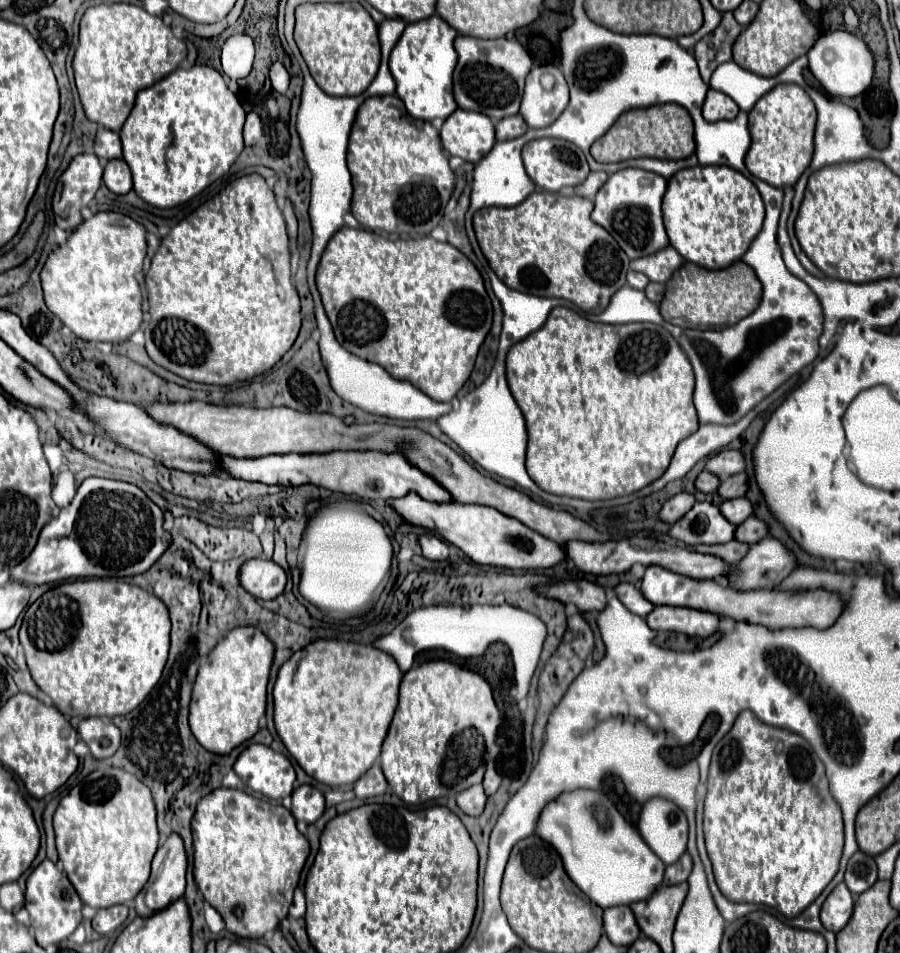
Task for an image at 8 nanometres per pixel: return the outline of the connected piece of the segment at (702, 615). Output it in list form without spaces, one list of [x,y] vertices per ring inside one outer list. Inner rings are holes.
[[[657,606],[645,620],[653,630],[681,632],[699,638],[709,638],[719,630],[719,616],[691,608]]]

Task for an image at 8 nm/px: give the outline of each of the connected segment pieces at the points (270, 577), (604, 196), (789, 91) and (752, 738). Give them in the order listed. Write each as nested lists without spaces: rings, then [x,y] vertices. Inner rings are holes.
[[[251,558],[251,560],[245,560],[239,568],[241,588],[245,588],[249,594],[261,600],[277,598],[283,592],[285,582],[287,582],[285,570],[273,560]]]
[[[641,168],[619,170],[611,174],[607,184],[599,190],[591,218],[617,240],[621,250],[631,260],[641,256],[651,256],[657,250],[669,246],[661,212],[661,200],[665,190],[667,190],[667,180],[655,172],[647,172]]]
[[[779,84],[777,88],[767,92],[749,112],[751,148],[745,156],[747,170],[775,188],[795,186],[813,158],[815,122],[815,104],[801,86]]]
[[[743,710],[733,728],[715,746],[709,768],[703,830],[715,880],[723,896],[771,906],[787,918],[799,916],[839,870],[843,818],[839,804],[829,792],[823,762],[803,736],[763,724],[751,710]]]

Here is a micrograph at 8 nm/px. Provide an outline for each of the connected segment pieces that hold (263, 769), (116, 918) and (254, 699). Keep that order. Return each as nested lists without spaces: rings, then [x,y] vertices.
[[[263,744],[245,748],[233,768],[249,788],[273,800],[291,796],[293,792],[295,768],[291,760]]]
[[[117,904],[111,908],[101,908],[97,912],[97,916],[93,918],[93,928],[99,934],[109,934],[113,930],[117,930],[129,916],[129,908],[125,904]]]
[[[243,626],[231,630],[207,656],[207,662],[201,664],[191,698],[191,712],[189,712],[189,726],[203,748],[215,754],[229,754],[243,742],[251,740],[259,732],[259,720],[265,716],[267,710],[267,684],[269,672],[275,656],[275,644],[253,626]]]

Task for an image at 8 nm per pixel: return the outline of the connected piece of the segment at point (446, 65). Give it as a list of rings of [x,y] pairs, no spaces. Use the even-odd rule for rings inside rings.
[[[431,16],[421,22],[407,24],[403,36],[391,52],[389,68],[397,82],[397,96],[405,102],[407,112],[419,120],[445,120],[449,114],[457,110],[457,102],[453,98],[453,70],[457,64],[457,52],[453,48],[453,40],[457,30],[451,28],[441,16]]]

